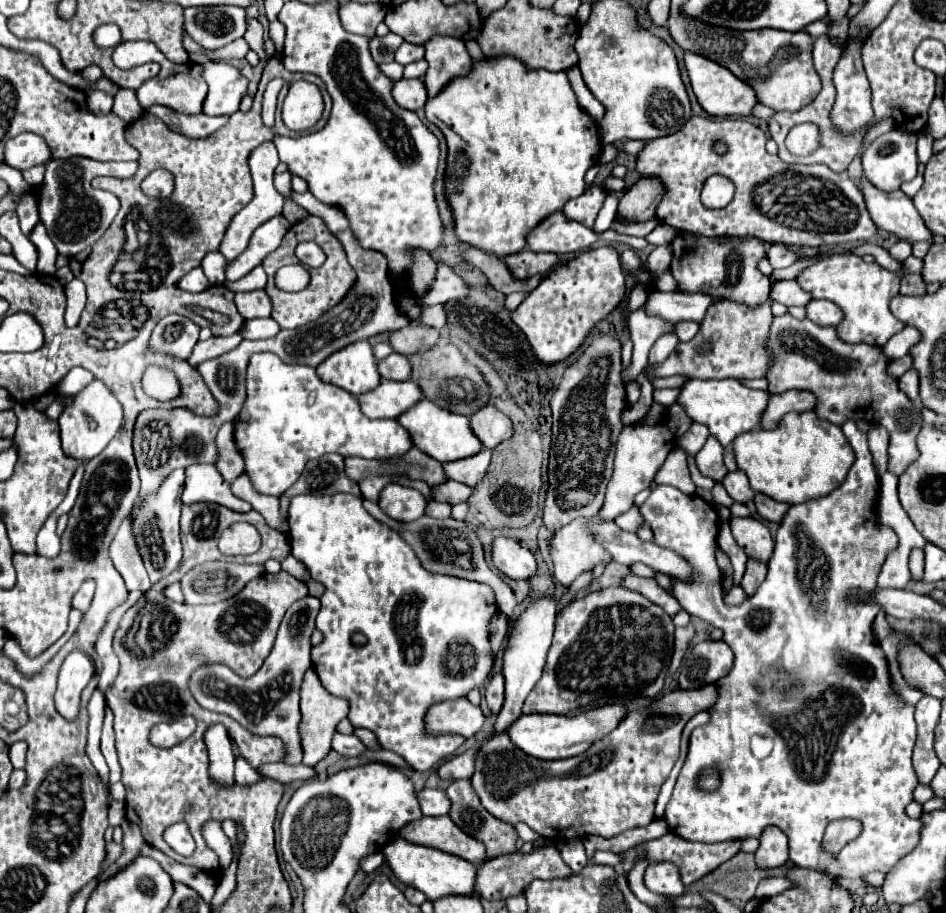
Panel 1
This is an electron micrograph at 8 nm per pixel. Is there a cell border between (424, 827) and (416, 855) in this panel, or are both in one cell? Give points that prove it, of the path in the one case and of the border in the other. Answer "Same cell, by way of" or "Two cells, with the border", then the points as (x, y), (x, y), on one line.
Two cells, with the border (398, 835), (410, 840), (413, 844), (438, 848), (443, 852), (454, 854), (476, 865)

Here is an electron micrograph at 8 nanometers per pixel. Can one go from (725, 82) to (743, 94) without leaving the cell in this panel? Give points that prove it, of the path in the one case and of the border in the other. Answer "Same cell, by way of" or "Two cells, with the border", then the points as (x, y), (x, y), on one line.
Same cell, by way of (734, 87)

